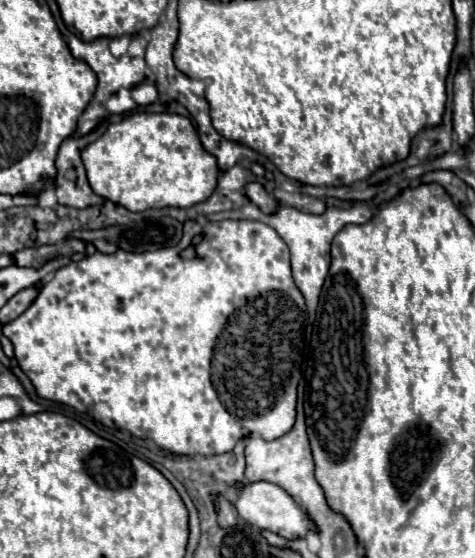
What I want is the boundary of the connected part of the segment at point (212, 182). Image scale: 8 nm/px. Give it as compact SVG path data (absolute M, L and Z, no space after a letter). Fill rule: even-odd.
M132 113L108 125L104 135L80 155L92 191L128 211L192 207L206 201L218 183L216 159L204 151L190 119L182 115Z

